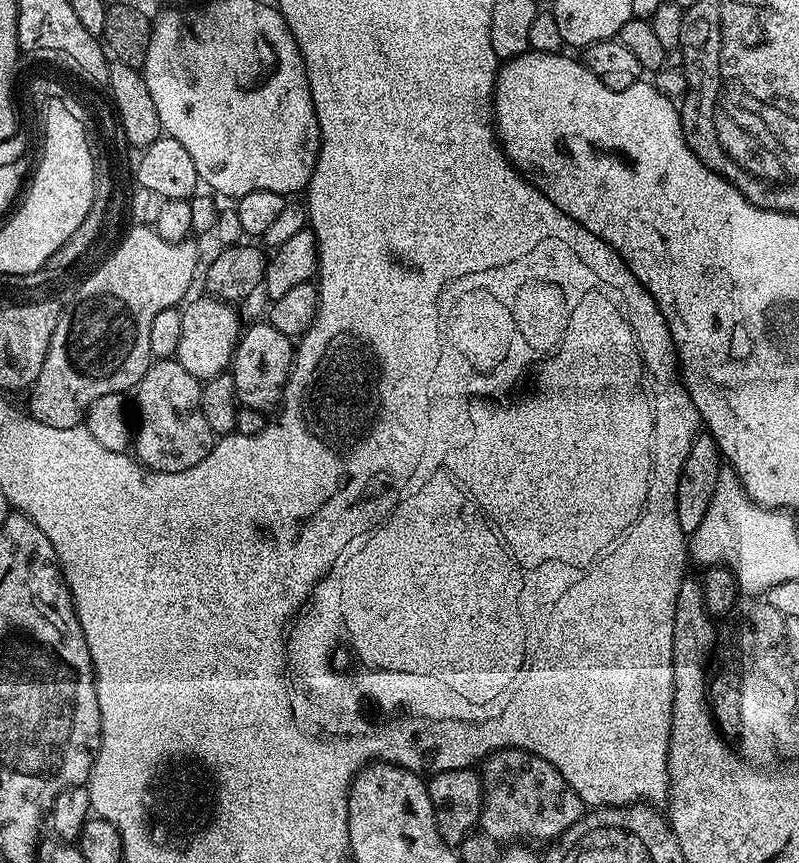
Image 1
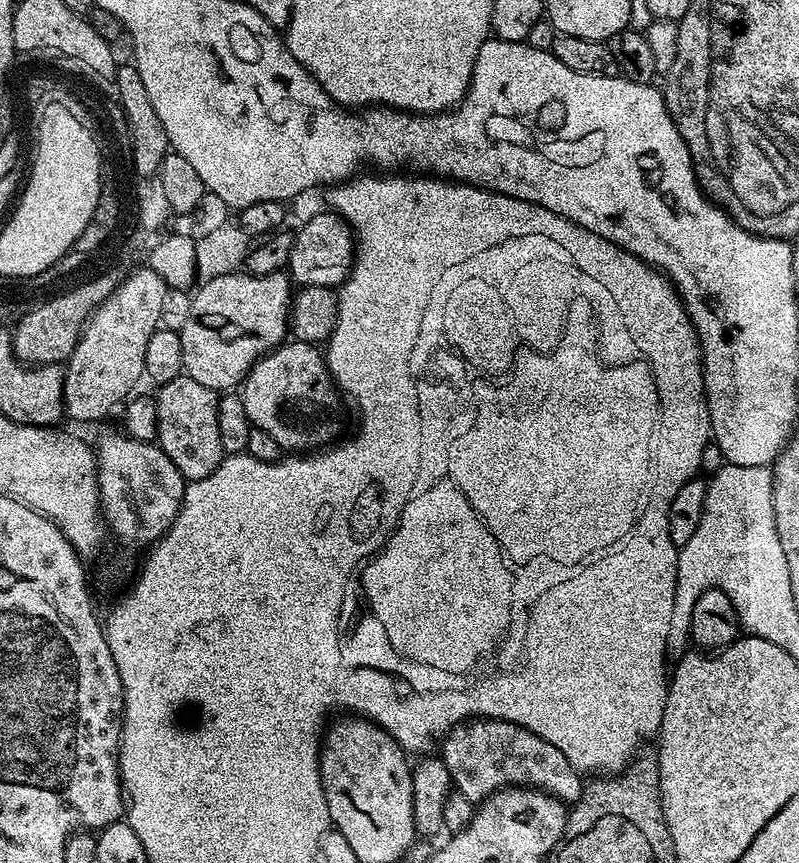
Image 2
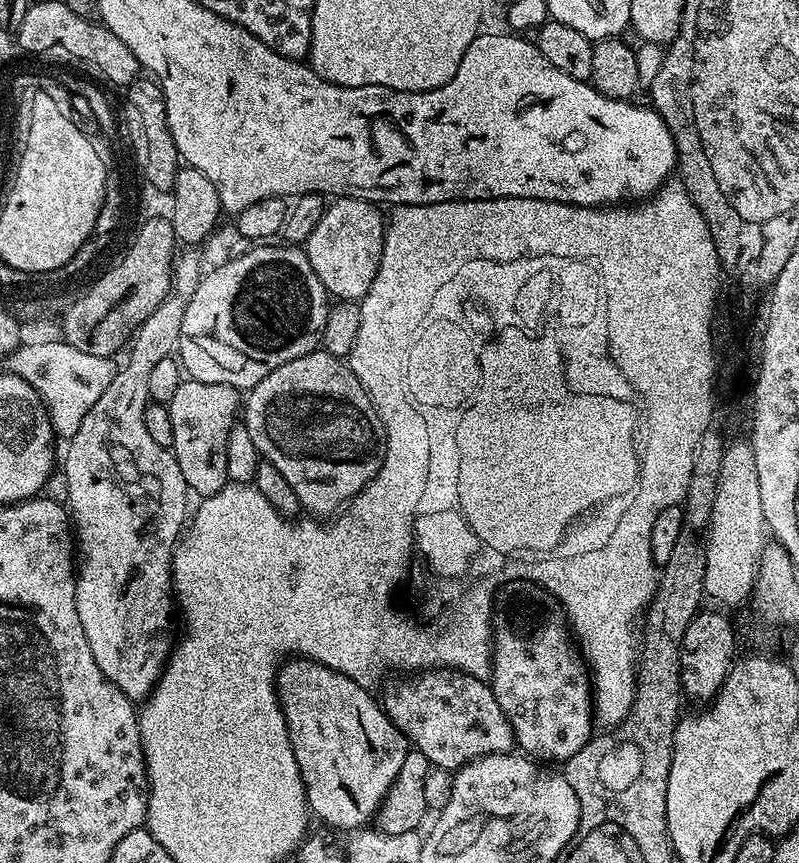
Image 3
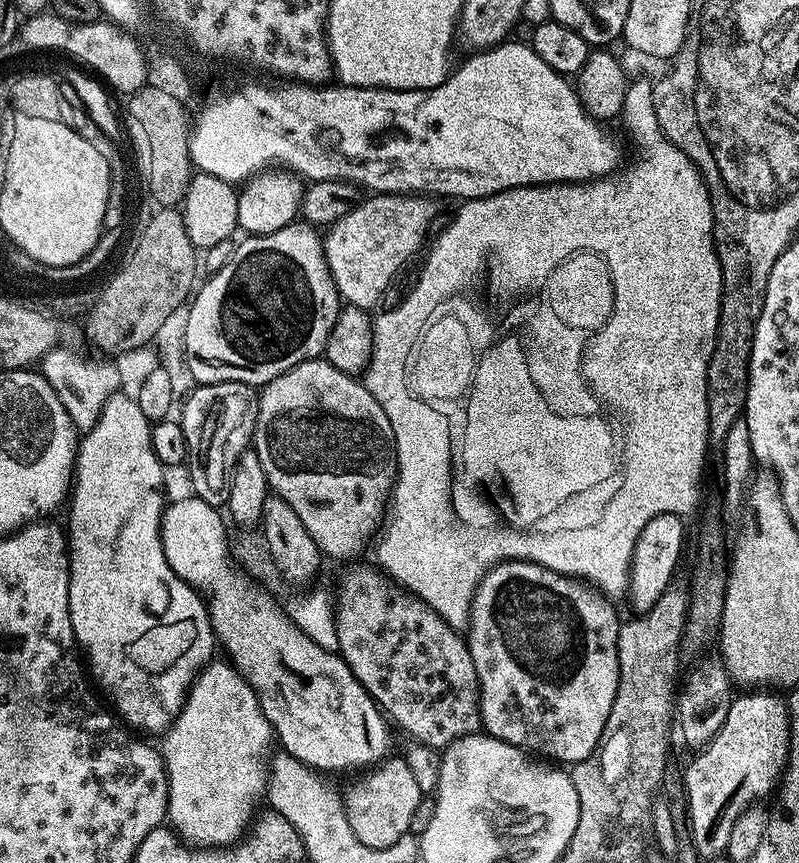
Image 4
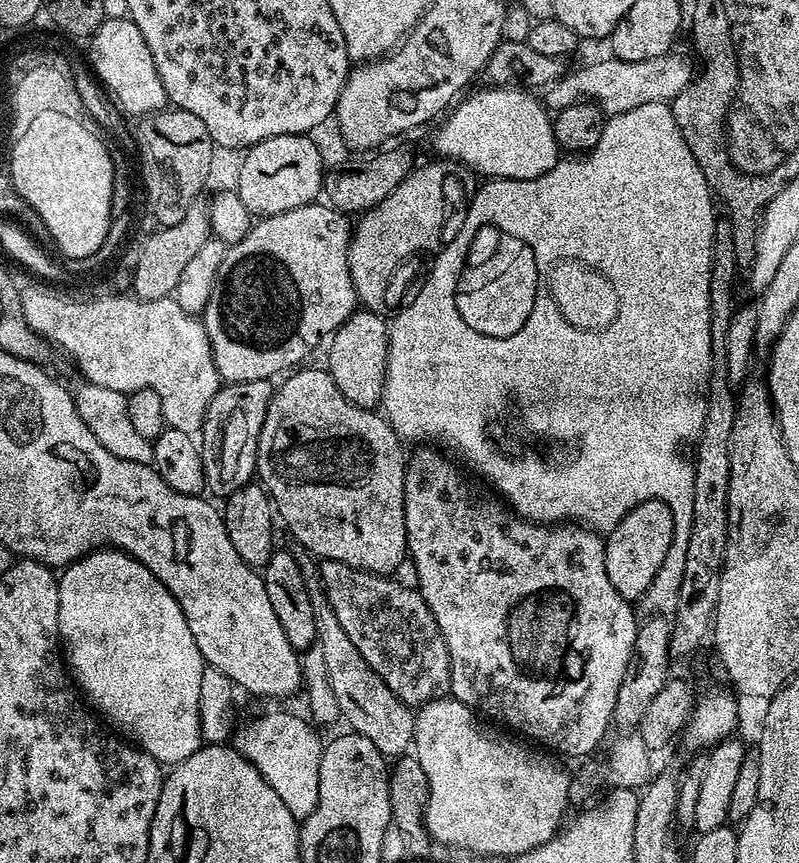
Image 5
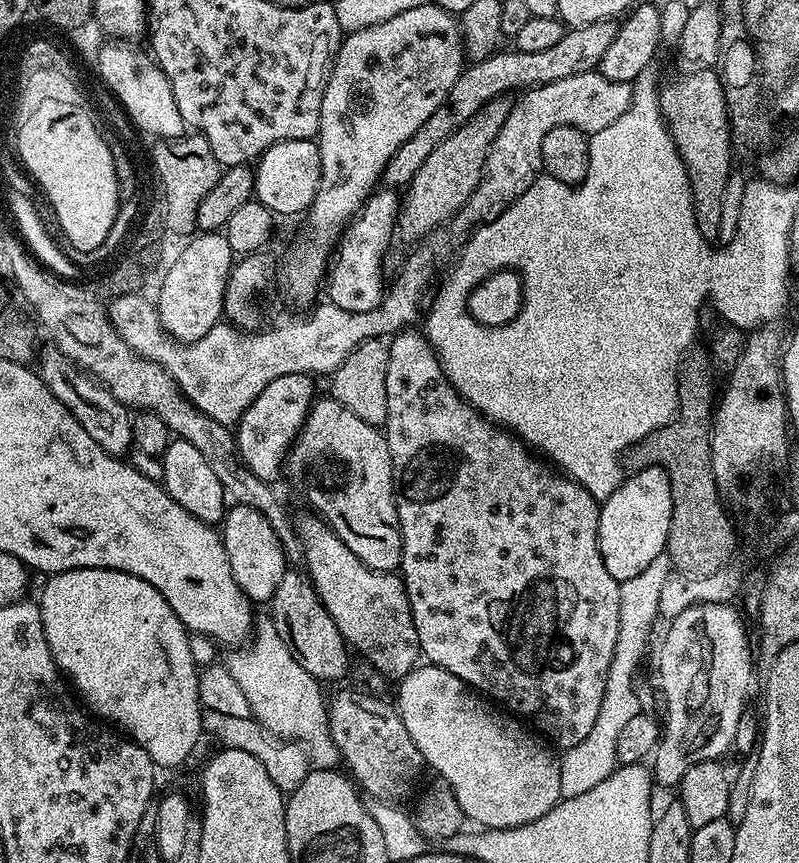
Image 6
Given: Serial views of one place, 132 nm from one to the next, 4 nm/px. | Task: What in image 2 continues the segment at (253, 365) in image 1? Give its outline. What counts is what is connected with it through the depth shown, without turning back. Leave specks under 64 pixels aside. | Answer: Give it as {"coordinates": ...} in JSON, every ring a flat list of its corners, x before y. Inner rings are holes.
{"coordinates":[[293,339,272,349,244,377,243,388,239,397,246,406,248,421,253,428,266,430,281,450,300,454,331,445,337,439,341,397,328,373,325,353,317,345]]}

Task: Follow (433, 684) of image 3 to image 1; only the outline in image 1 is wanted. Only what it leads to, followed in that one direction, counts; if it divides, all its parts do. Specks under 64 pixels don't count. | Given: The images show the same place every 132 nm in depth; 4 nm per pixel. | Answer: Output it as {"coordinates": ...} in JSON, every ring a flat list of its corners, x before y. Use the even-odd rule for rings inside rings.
{"coordinates":[[503,748,492,753,483,761,479,773,484,781,484,808,478,828,501,846,532,842,528,840,555,841,586,811,570,782,550,762,521,748]]}

